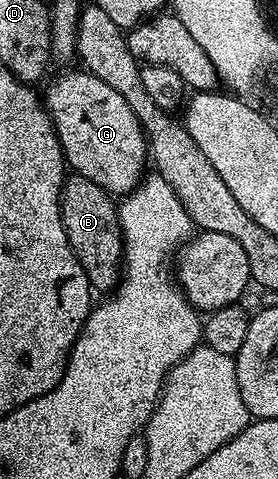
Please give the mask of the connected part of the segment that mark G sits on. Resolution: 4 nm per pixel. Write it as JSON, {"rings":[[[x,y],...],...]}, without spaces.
{"rings":[[[64,72],[52,80],[46,96],[46,111],[56,128],[56,137],[64,152],[64,163],[75,175],[90,178],[110,194],[134,191],[146,174],[144,160],[149,159],[148,141],[134,110],[102,78],[92,72]]]}

